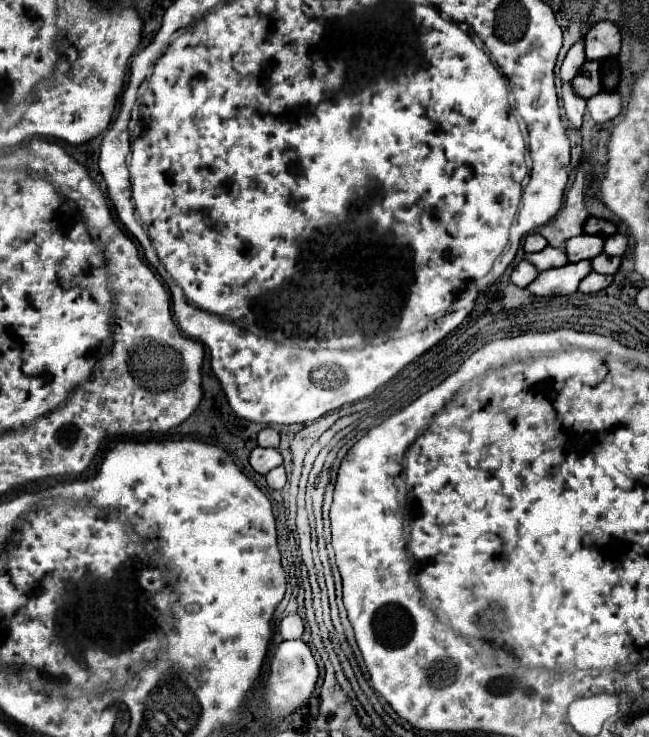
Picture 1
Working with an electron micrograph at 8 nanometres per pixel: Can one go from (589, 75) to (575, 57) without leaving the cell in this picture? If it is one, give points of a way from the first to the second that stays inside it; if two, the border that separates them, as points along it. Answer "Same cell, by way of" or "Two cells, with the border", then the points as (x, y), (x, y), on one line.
Two cells, with the border (572, 82), (574, 80), (574, 77), (579, 73), (579, 70), (582, 68), (582, 65), (587, 60)

